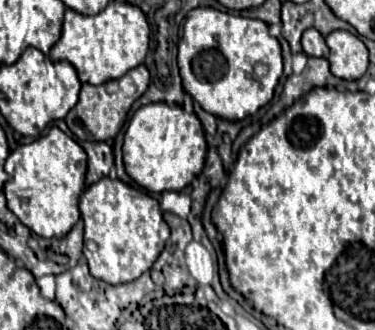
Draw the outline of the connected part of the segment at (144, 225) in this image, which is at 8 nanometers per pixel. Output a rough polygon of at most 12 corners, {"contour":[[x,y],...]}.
{"contour":[[105,177],[87,187],[83,255],[111,285],[149,271],[170,237],[159,203]]}

